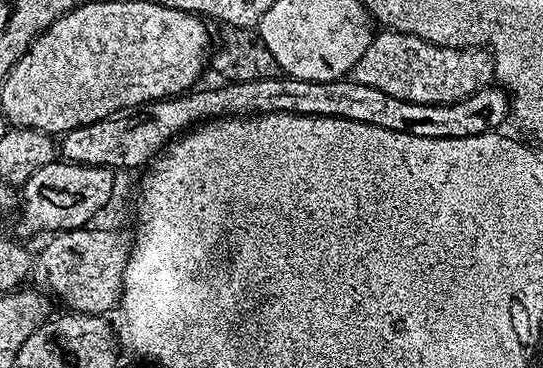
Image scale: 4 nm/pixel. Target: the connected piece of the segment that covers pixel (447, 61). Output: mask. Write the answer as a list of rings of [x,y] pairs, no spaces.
[[[382,29],[375,34],[368,49],[364,49],[364,57],[355,65],[352,77],[357,83],[388,93],[388,97],[400,97],[405,103],[452,104],[495,82],[494,57],[486,49],[437,47],[416,35]]]

